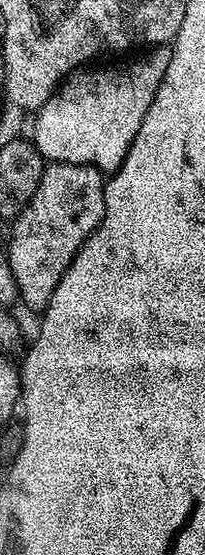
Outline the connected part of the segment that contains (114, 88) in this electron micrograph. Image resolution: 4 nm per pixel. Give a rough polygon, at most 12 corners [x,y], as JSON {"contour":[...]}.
{"contour":[[81,68],[35,111],[49,163],[114,172],[170,68]]}

